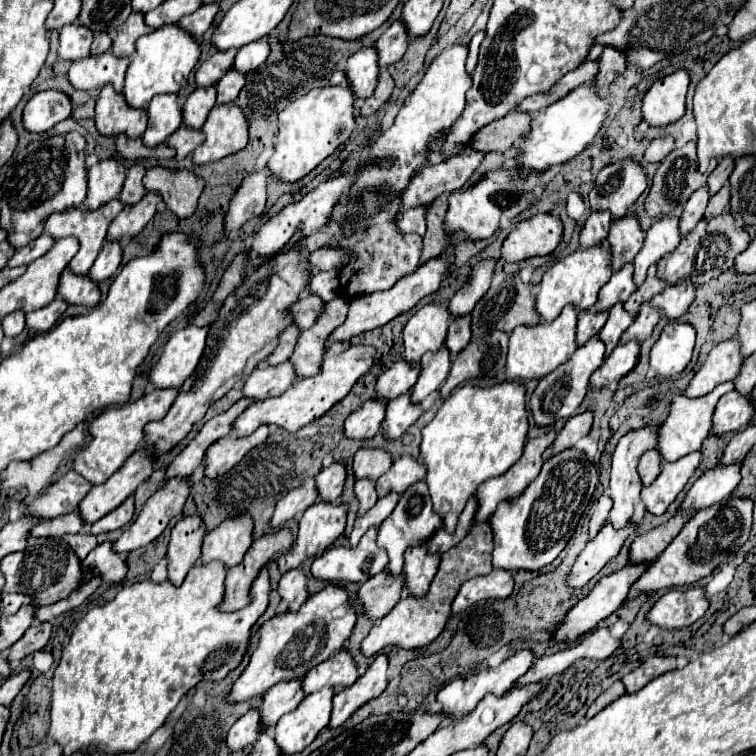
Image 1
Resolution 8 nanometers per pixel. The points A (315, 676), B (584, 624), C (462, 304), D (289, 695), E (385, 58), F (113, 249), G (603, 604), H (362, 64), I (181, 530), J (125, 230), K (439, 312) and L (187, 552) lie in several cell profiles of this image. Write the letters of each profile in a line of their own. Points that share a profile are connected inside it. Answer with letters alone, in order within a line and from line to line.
A
B G
C
D
E
F
H
I L
J
K

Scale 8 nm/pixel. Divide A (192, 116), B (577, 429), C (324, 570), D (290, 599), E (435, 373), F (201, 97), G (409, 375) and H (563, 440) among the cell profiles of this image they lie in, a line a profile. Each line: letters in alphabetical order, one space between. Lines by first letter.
A F
B H
C
D
E
G

